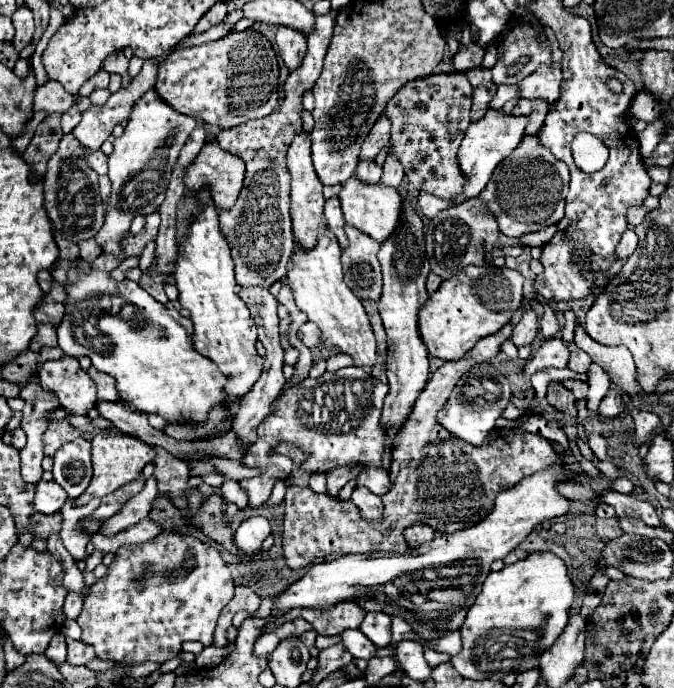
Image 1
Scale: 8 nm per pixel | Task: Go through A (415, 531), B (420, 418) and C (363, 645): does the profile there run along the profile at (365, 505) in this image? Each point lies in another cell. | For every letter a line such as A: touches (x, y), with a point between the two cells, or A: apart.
A: apart
B: touches (363, 516)
C: apart

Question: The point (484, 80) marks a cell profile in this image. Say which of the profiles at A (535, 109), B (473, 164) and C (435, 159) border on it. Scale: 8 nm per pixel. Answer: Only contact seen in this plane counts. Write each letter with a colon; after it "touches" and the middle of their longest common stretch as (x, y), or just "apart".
A: apart
B: touches (481, 118)
C: touches (471, 94)

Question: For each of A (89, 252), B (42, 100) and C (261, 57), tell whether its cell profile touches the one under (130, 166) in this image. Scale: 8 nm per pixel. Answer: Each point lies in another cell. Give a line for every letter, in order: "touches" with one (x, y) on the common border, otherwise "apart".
A: touches (98, 244)
B: apart
C: touches (173, 107)

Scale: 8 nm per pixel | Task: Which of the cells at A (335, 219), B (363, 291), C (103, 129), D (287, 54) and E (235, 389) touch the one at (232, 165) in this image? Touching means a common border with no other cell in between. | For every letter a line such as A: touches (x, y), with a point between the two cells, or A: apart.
A: apart
B: apart
C: apart
D: apart
E: touches (209, 195)

